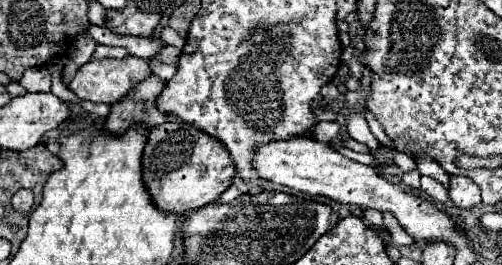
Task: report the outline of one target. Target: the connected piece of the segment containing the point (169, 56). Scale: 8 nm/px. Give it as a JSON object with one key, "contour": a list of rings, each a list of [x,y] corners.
{"contour":[[[165,45],[165,47],[163,47],[163,51],[161,51],[159,55],[155,55],[155,59],[161,59],[161,61],[165,61],[165,63],[169,63],[169,65],[177,65],[179,55],[181,55],[181,51],[179,51],[177,47]]]}

